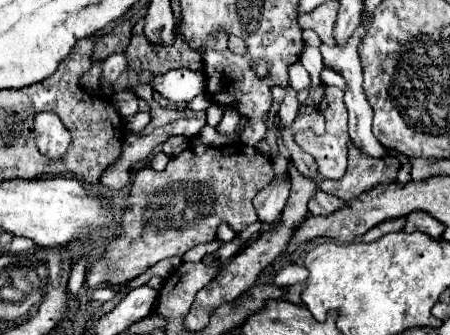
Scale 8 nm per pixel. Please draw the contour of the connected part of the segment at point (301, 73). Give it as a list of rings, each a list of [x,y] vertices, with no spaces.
[[[297,61],[291,65],[289,69],[289,85],[295,89],[295,91],[303,91],[305,87],[309,87],[311,79],[309,79],[309,73],[305,71],[305,67]]]

